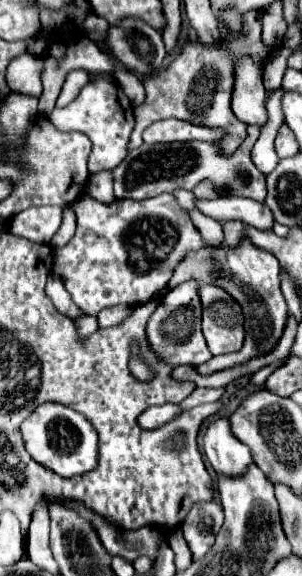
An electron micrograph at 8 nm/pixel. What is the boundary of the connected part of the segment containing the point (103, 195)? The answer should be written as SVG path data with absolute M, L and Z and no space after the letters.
M109 170L92 175L88 180L89 195L105 204L113 202L113 178Z

